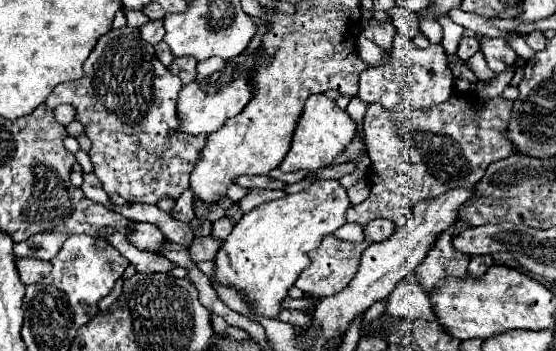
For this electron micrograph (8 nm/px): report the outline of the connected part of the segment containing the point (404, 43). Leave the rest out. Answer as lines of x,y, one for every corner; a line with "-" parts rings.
395,31
393,39
393,59
387,65
369,67
361,73
359,93
365,103
379,103
387,109
395,109
397,105
409,101
417,109
429,109
437,103
443,103
453,93
453,75
447,67
447,55
441,45
429,45
427,49
419,49
411,39
403,33

